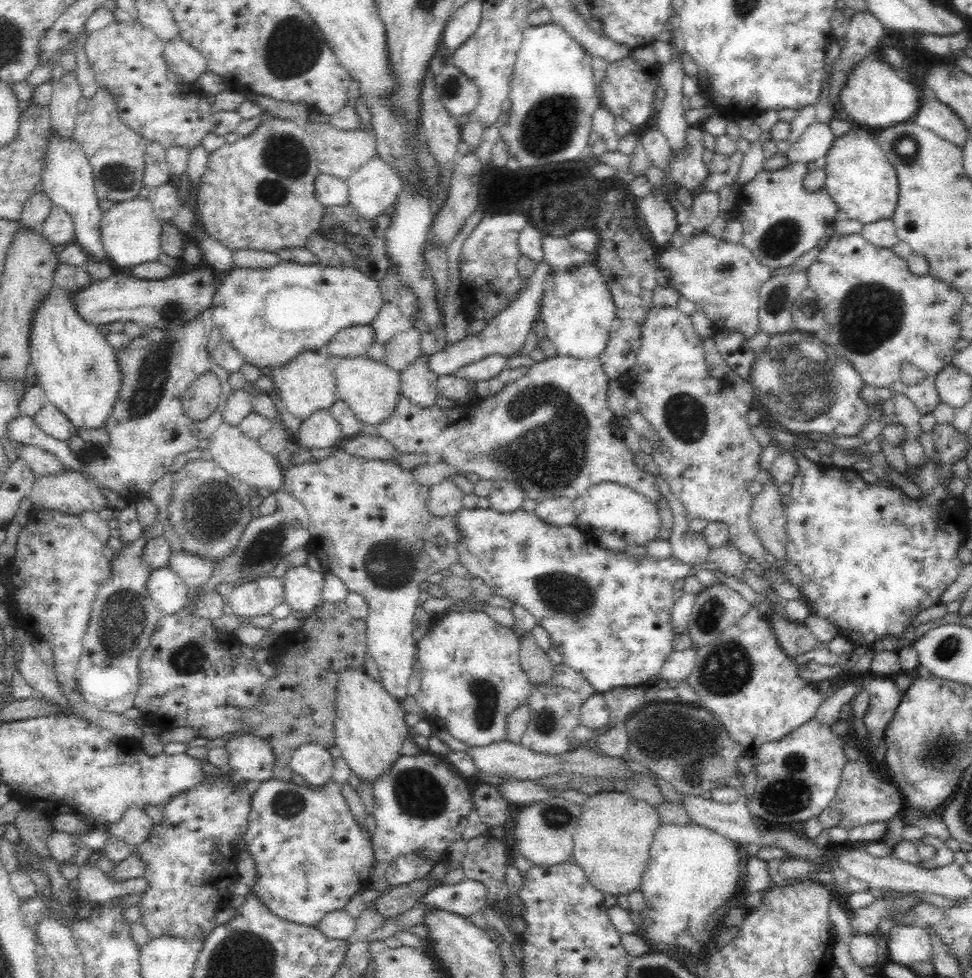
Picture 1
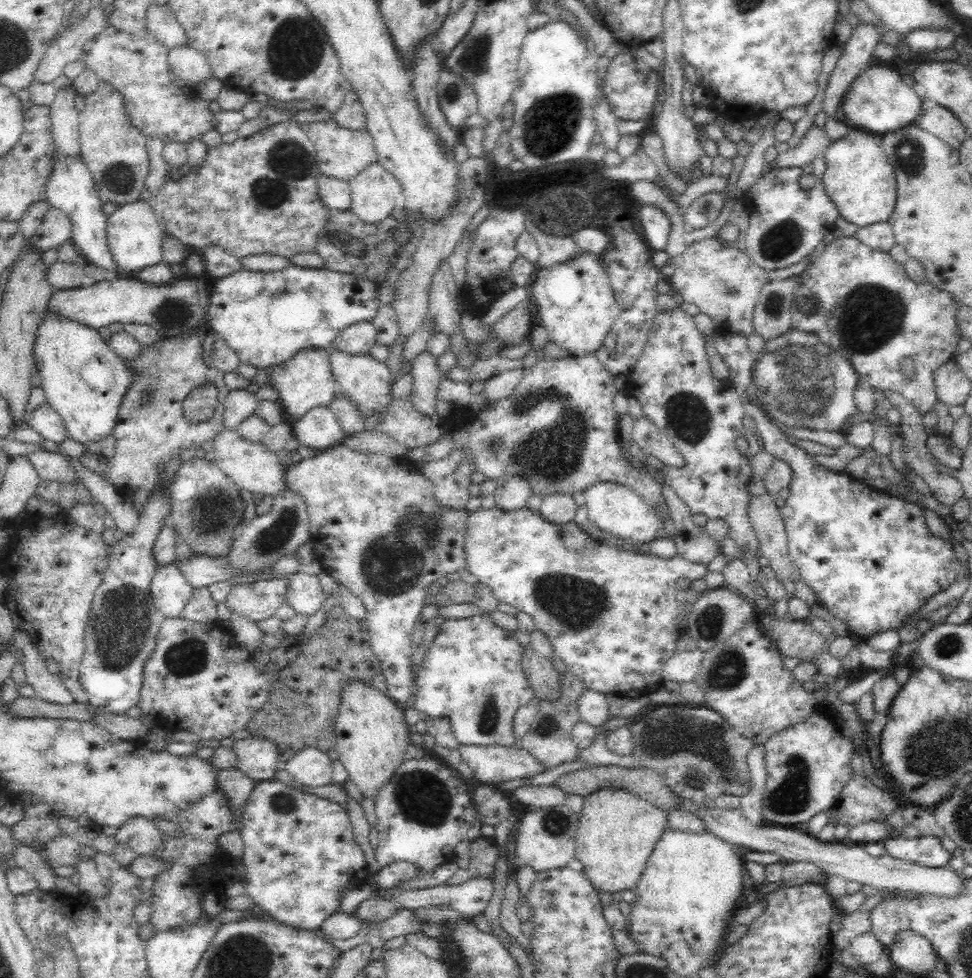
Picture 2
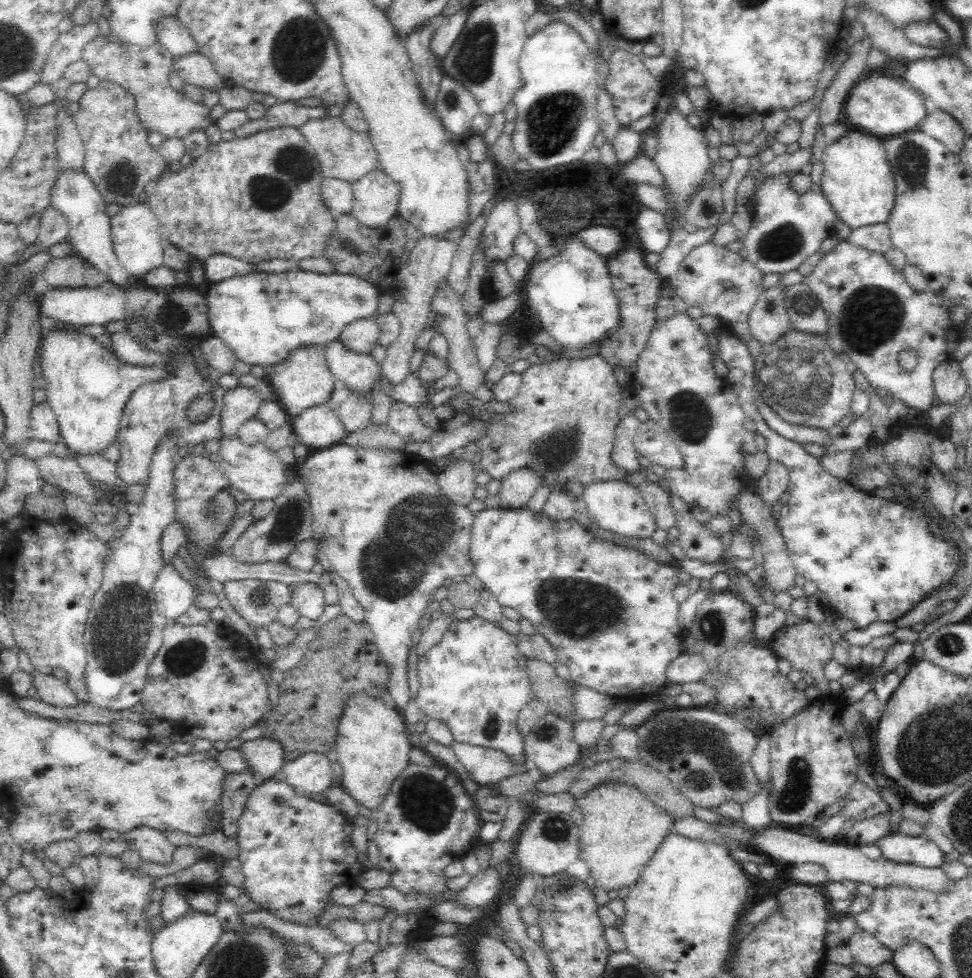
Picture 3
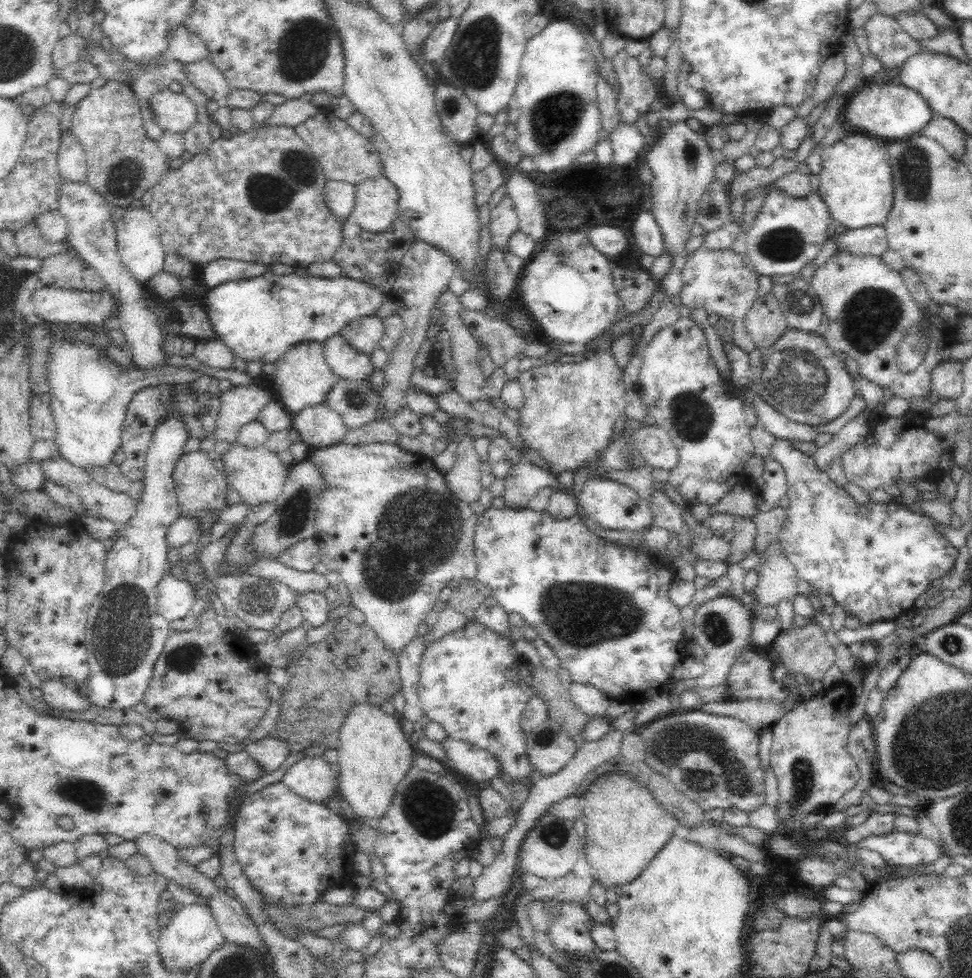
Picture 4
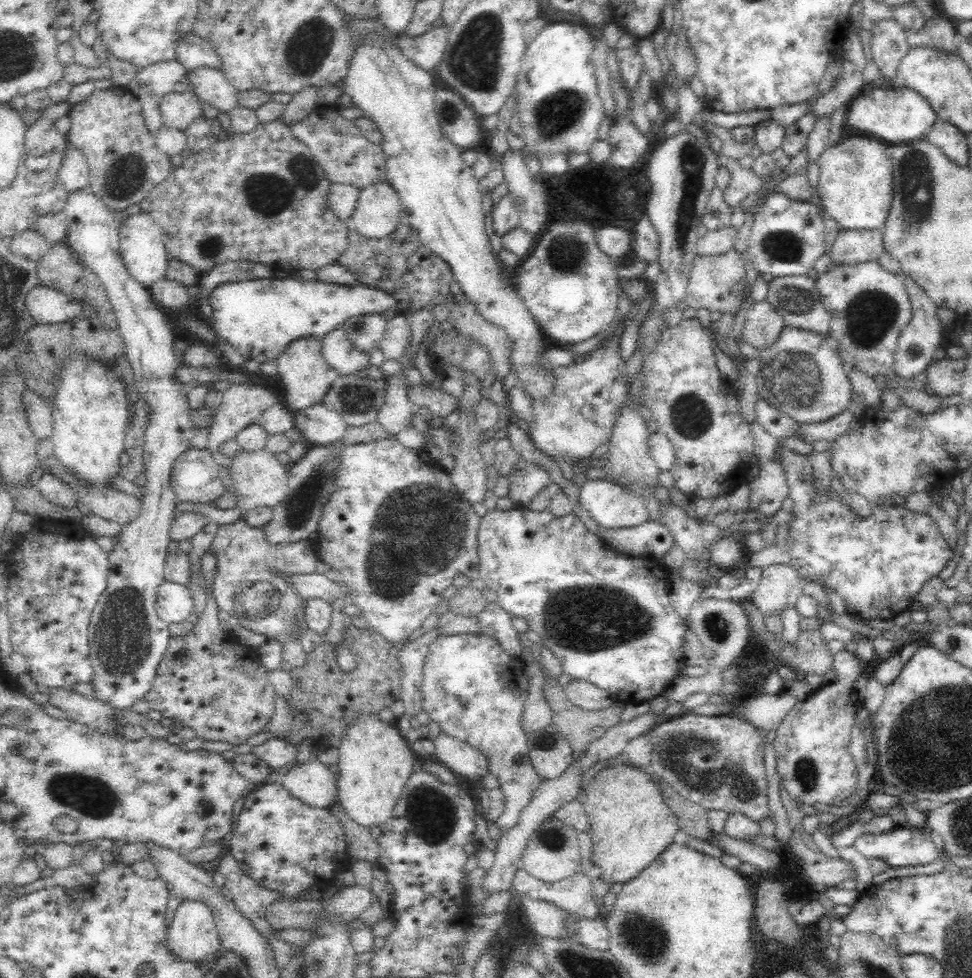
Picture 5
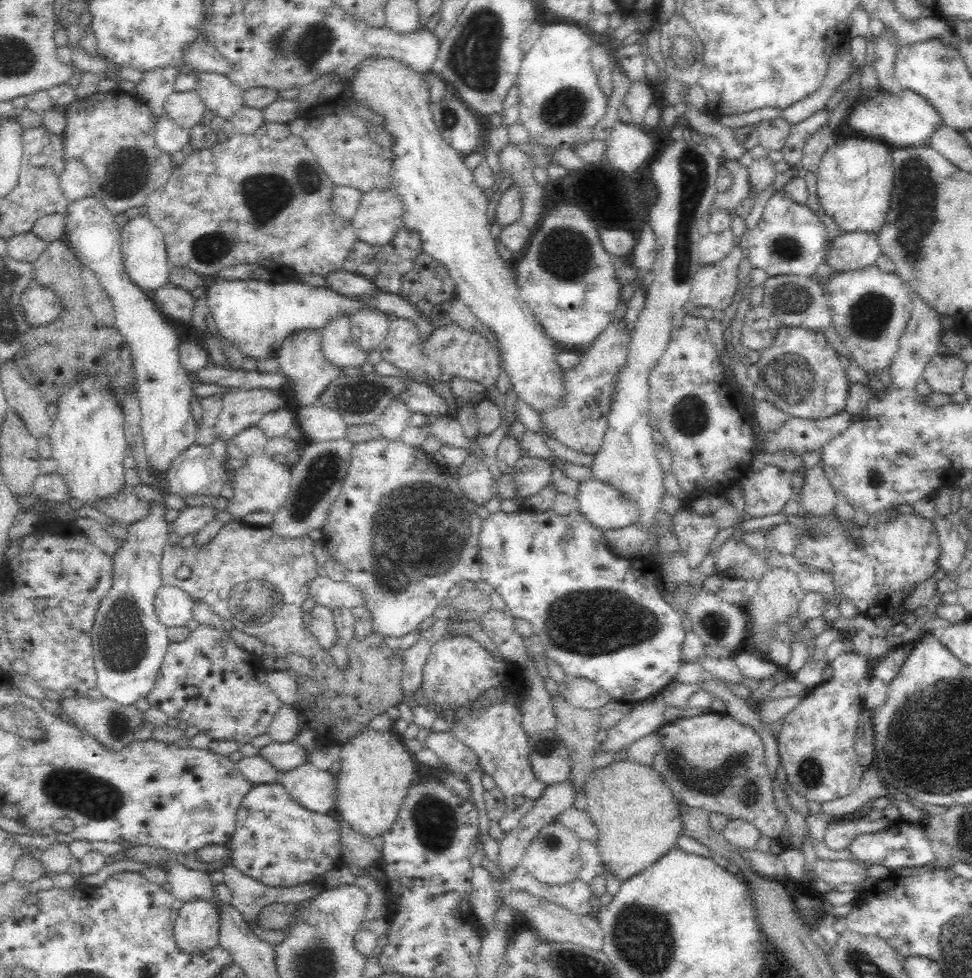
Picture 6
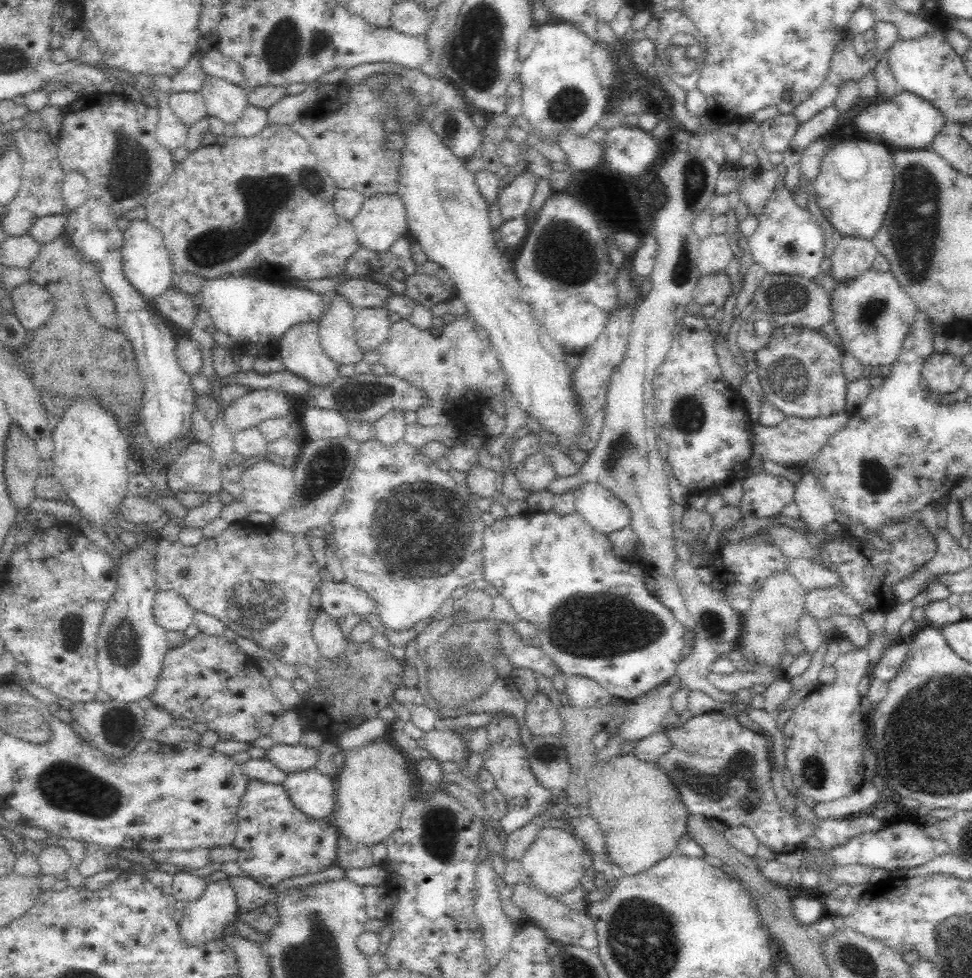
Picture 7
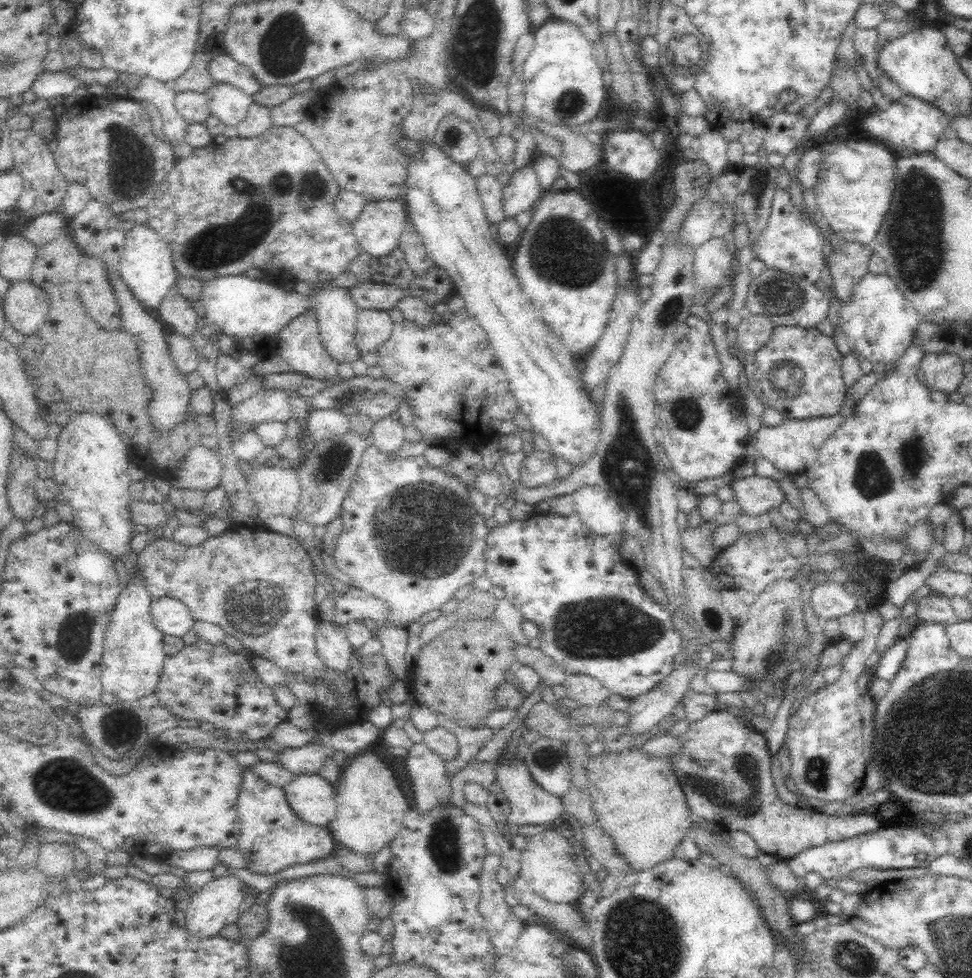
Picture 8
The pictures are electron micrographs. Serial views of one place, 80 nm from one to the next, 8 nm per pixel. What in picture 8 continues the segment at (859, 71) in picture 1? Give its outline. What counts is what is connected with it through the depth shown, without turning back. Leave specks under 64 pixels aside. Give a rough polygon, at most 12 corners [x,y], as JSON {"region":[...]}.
{"region":[[904,95],[862,128],[897,156],[934,152],[951,118]]}

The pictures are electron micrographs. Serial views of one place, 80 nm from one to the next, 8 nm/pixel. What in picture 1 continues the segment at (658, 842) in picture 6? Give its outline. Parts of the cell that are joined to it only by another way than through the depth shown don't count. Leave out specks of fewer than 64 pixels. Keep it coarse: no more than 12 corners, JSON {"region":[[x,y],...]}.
{"region":[[587,797],[571,861],[604,894],[639,890],[658,808]]}

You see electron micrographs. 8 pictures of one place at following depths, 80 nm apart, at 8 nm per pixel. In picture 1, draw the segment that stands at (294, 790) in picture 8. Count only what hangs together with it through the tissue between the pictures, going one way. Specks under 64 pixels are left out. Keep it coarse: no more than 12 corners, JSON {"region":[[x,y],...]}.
{"region":[[318,743],[300,745],[288,766],[321,787],[333,776],[333,758]]}

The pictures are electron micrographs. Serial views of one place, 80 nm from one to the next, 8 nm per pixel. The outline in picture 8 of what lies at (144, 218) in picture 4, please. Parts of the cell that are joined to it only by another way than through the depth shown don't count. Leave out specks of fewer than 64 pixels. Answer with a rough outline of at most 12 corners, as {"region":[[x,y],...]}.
{"region":[[142,224],[126,233],[122,281],[150,313],[174,291],[168,244]]}

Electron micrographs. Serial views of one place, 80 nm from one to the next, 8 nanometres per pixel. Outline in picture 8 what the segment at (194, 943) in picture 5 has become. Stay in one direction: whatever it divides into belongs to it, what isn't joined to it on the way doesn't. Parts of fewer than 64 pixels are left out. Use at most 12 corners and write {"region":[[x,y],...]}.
{"region":[[229,871],[183,906],[188,934],[218,935],[240,916],[247,884]]}

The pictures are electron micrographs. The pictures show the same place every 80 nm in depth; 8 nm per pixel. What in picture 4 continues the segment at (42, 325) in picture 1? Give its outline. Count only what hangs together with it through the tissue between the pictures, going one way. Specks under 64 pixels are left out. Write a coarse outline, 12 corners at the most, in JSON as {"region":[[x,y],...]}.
{"region":[[78,341],[50,348],[55,449],[114,462],[137,390],[192,384],[187,367],[124,370]]}

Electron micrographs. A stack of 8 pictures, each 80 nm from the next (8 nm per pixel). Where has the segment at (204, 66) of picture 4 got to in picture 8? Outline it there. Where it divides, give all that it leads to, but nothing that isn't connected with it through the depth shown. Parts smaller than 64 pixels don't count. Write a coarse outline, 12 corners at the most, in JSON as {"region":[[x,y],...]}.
{"region":[[224,83],[205,93],[212,115],[237,127],[253,98]]}

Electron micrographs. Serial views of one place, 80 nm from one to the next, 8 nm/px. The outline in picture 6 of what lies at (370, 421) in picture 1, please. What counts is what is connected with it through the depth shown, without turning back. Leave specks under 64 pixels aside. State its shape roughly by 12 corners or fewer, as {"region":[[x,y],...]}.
{"region":[[350,315],[319,332],[325,358],[342,370],[367,363],[352,338]]}

